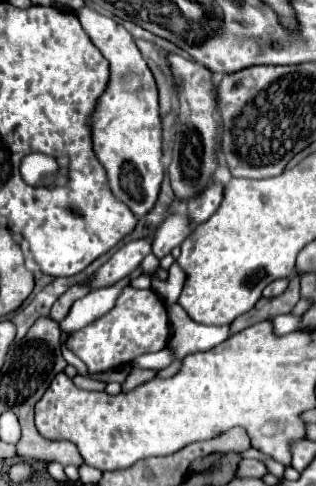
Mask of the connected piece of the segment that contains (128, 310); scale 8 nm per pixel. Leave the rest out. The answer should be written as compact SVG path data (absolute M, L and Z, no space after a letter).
M130 285L122 289L114 307L106 315L88 323L84 329L66 335L66 347L86 363L90 373L100 373L116 365L132 363L138 355L164 349L166 341L168 315L160 297L152 289L134 289Z

